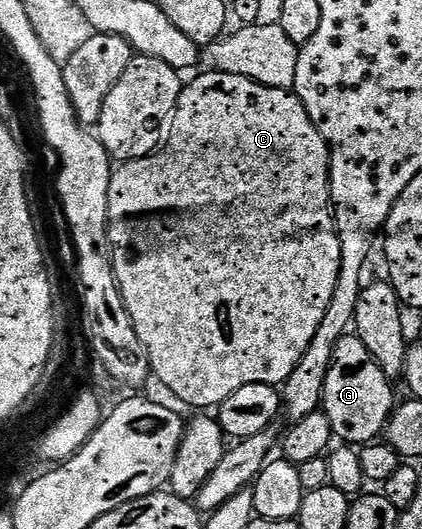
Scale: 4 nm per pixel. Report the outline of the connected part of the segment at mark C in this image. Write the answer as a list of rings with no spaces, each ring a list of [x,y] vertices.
[[[206,75],[199,81],[199,85],[184,84],[182,98],[175,108],[175,123],[173,126],[173,139],[166,142],[165,147],[158,150],[157,155],[142,157],[134,163],[123,163],[118,166],[117,171],[111,174],[111,262],[113,271],[119,279],[119,290],[127,303],[129,315],[135,318],[135,330],[137,339],[143,341],[144,347],[151,355],[151,372],[157,375],[187,405],[211,405],[217,407],[224,397],[231,394],[232,389],[245,387],[252,381],[264,383],[282,383],[287,380],[288,373],[293,371],[297,363],[301,363],[303,349],[309,347],[313,335],[317,335],[319,318],[325,315],[327,303],[333,299],[335,290],[335,277],[341,271],[341,243],[335,232],[335,214],[329,204],[329,146],[325,138],[317,131],[317,127],[312,125],[309,119],[309,111],[303,109],[303,104],[297,100],[294,92],[270,89],[264,85],[257,85],[253,79],[244,77],[229,77],[226,75]]]

